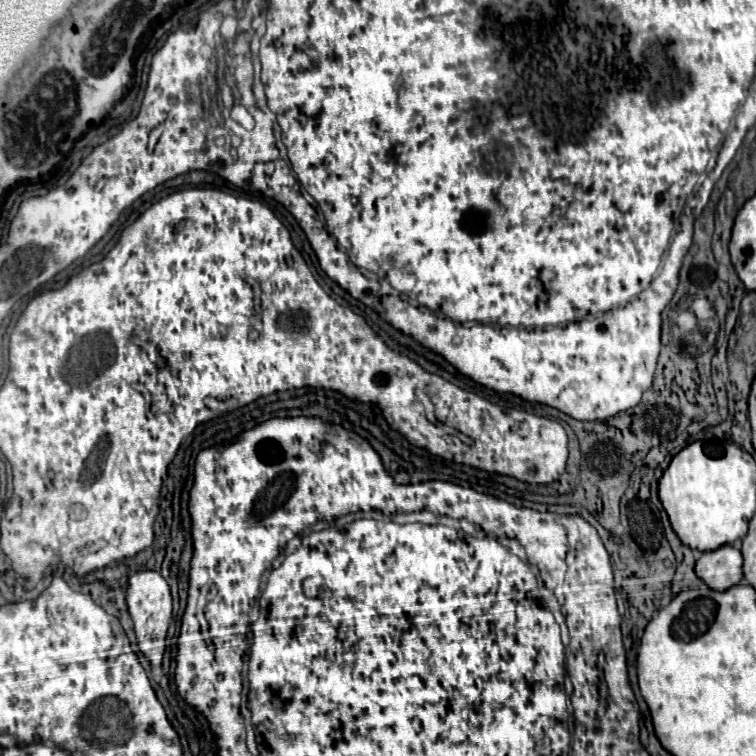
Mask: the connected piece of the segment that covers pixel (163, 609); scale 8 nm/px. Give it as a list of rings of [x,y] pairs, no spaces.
[[[138,571],[128,581],[126,603],[128,603],[130,617],[134,621],[134,631],[136,631],[136,637],[138,637],[138,649],[152,663],[152,667],[158,667],[162,663],[162,655],[164,655],[164,649],[166,649],[166,631],[168,631],[170,619],[172,619],[170,587],[160,573]]]

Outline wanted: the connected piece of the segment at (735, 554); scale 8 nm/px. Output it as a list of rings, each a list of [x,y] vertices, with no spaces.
[[[732,545],[702,553],[696,561],[696,575],[714,591],[724,591],[742,579],[742,553]]]

